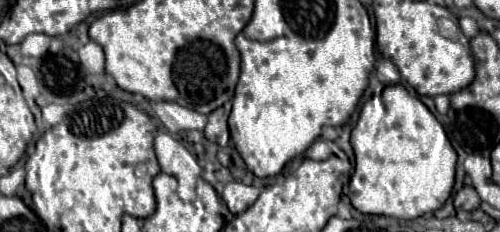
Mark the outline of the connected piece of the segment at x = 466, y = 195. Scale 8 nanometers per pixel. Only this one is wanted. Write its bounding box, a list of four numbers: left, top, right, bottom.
[455,186,481,212]

